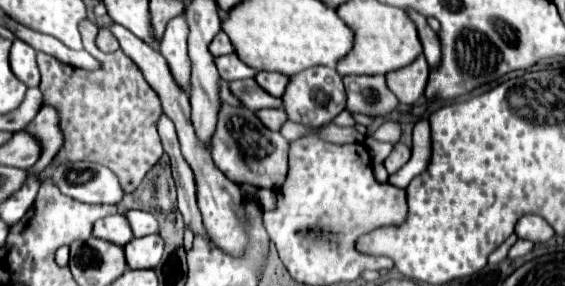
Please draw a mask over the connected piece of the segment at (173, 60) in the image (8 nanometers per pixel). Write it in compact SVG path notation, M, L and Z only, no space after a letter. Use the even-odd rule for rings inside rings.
M182 16L172 18L160 42L160 54L166 58L176 84L188 94L188 78L192 72L192 66L186 50L186 38L188 38L186 20Z

